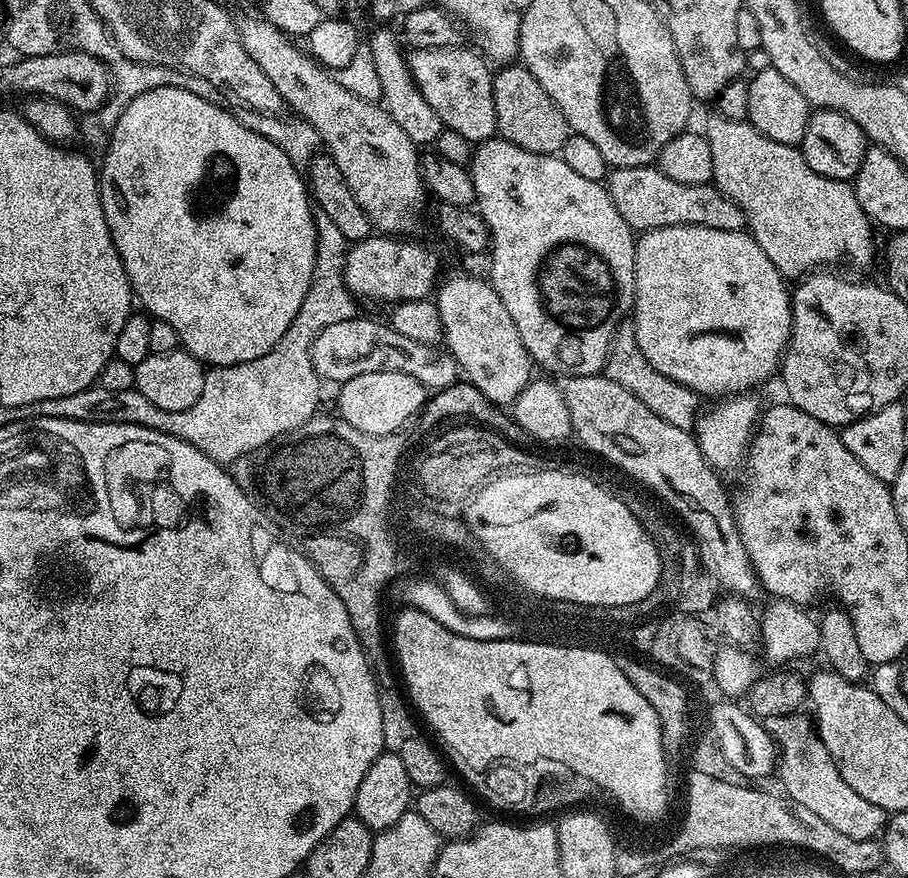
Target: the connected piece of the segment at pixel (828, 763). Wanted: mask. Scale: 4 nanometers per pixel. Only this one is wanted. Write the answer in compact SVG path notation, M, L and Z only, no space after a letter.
M801 714L787 716L765 716L764 728L776 741L778 749L778 777L784 783L783 795L793 804L810 810L810 814L818 814L822 822L834 826L841 834L859 840L875 840L884 831L886 814L874 802L866 802L862 794L854 794L850 786L838 774L826 746L822 742L816 725Z

